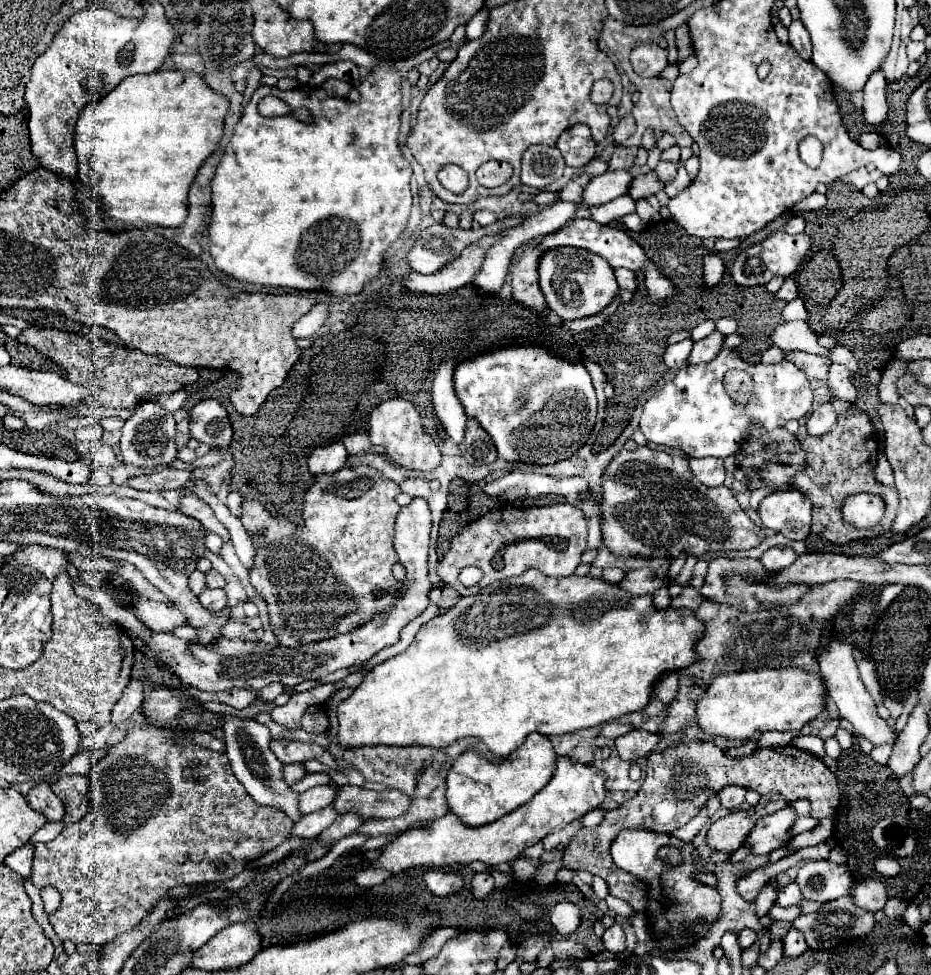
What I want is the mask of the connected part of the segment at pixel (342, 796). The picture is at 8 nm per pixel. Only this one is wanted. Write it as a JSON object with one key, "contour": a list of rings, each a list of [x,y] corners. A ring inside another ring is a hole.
{"contour":[[[340,786],[334,798],[336,812],[358,810],[362,818],[398,818],[410,808],[410,798],[398,790],[366,790],[358,786]]]}

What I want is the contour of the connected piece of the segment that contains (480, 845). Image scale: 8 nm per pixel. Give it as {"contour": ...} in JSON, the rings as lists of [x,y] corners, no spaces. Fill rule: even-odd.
{"contour":[[[558,756],[556,772],[552,780],[526,804],[518,810],[506,814],[506,818],[498,818],[498,822],[490,822],[490,826],[462,826],[454,814],[446,814],[426,828],[408,830],[398,836],[396,842],[382,848],[382,854],[374,868],[384,868],[390,872],[400,872],[408,868],[444,868],[454,862],[470,864],[484,862],[488,866],[498,866],[514,860],[524,848],[534,846],[546,834],[564,828],[568,822],[582,818],[586,812],[602,806],[606,796],[606,772],[594,768],[592,764],[582,764],[572,756]]]}

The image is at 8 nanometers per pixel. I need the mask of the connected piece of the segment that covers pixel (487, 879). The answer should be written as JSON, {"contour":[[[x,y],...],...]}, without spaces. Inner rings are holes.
{"contour":[[[488,872],[474,874],[474,878],[472,878],[472,894],[476,898],[484,898],[492,888],[494,888],[494,878]]]}

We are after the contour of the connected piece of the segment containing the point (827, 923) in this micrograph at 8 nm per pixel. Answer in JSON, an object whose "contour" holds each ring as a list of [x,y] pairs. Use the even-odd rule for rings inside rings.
{"contour":[[[844,896],[844,898],[838,898],[838,900],[822,904],[812,914],[798,916],[792,922],[792,926],[804,934],[808,948],[812,948],[812,950],[828,950],[828,948],[840,944],[846,938],[856,938],[856,936],[868,934],[874,928],[874,914],[864,910],[864,908],[860,908],[860,906],[856,906],[852,896]]]}

